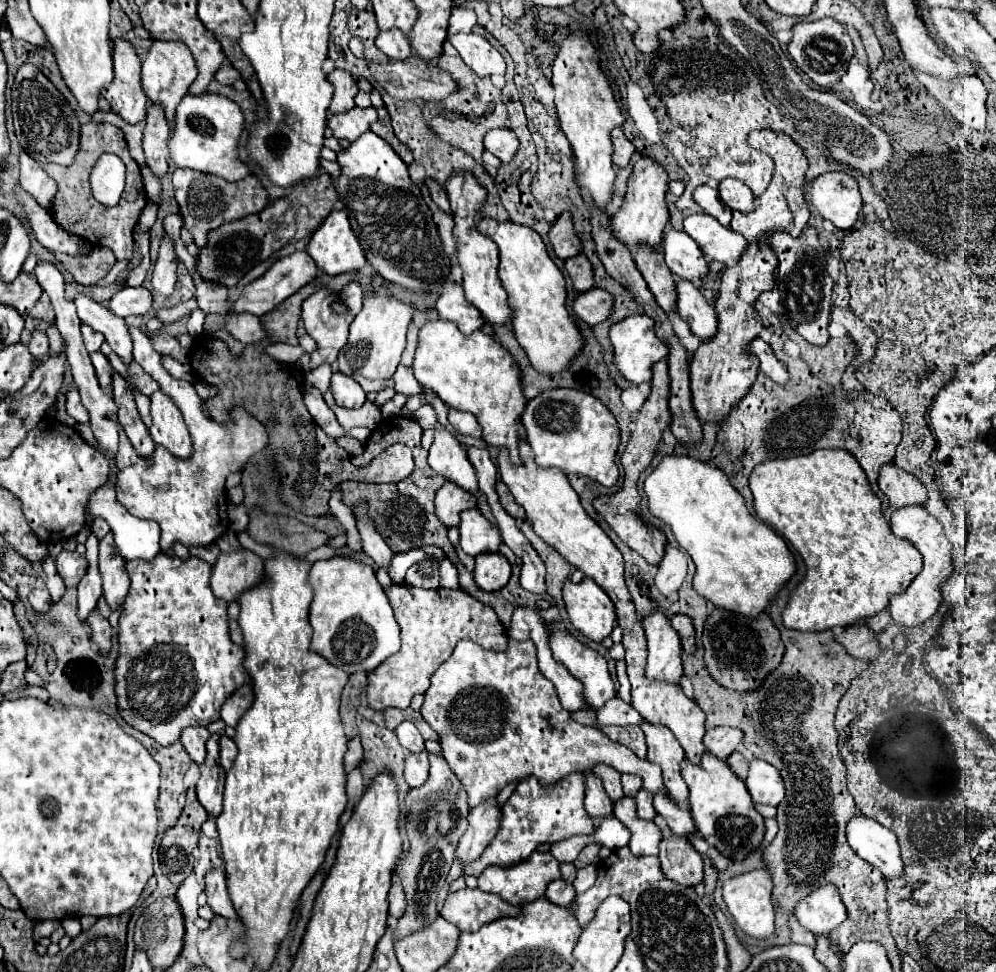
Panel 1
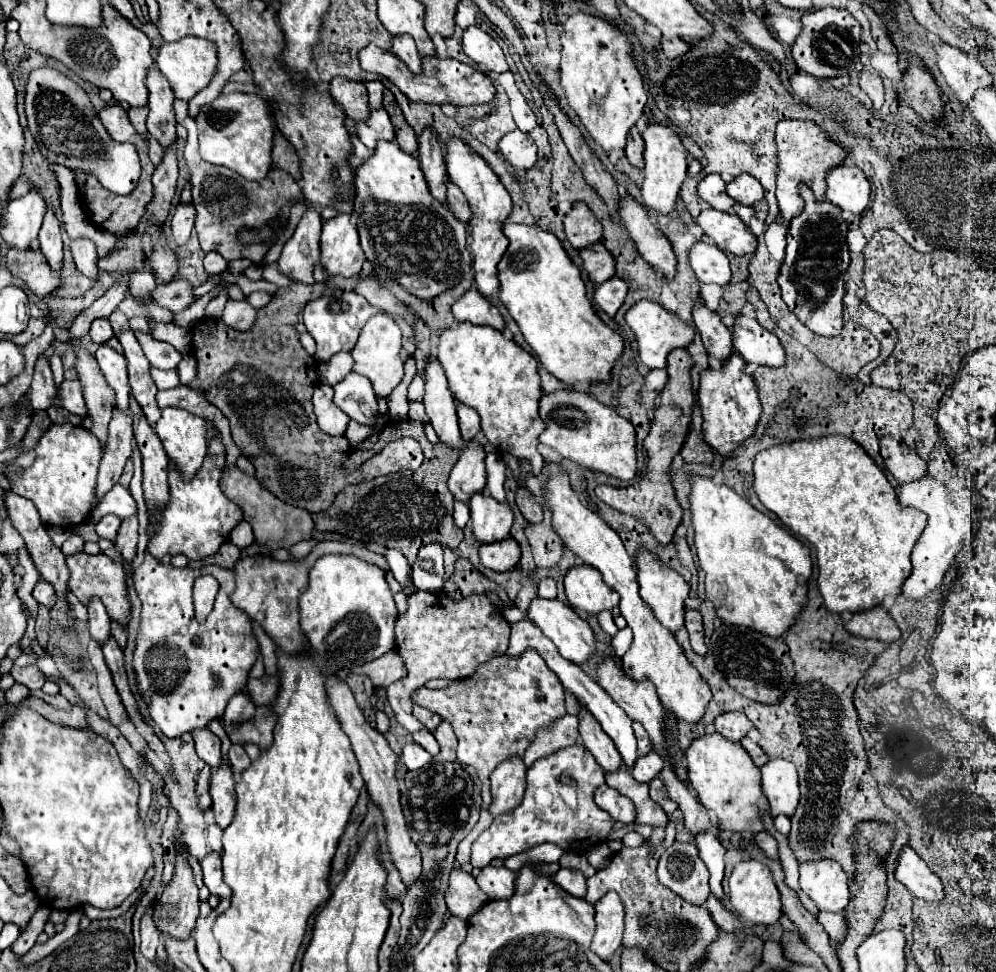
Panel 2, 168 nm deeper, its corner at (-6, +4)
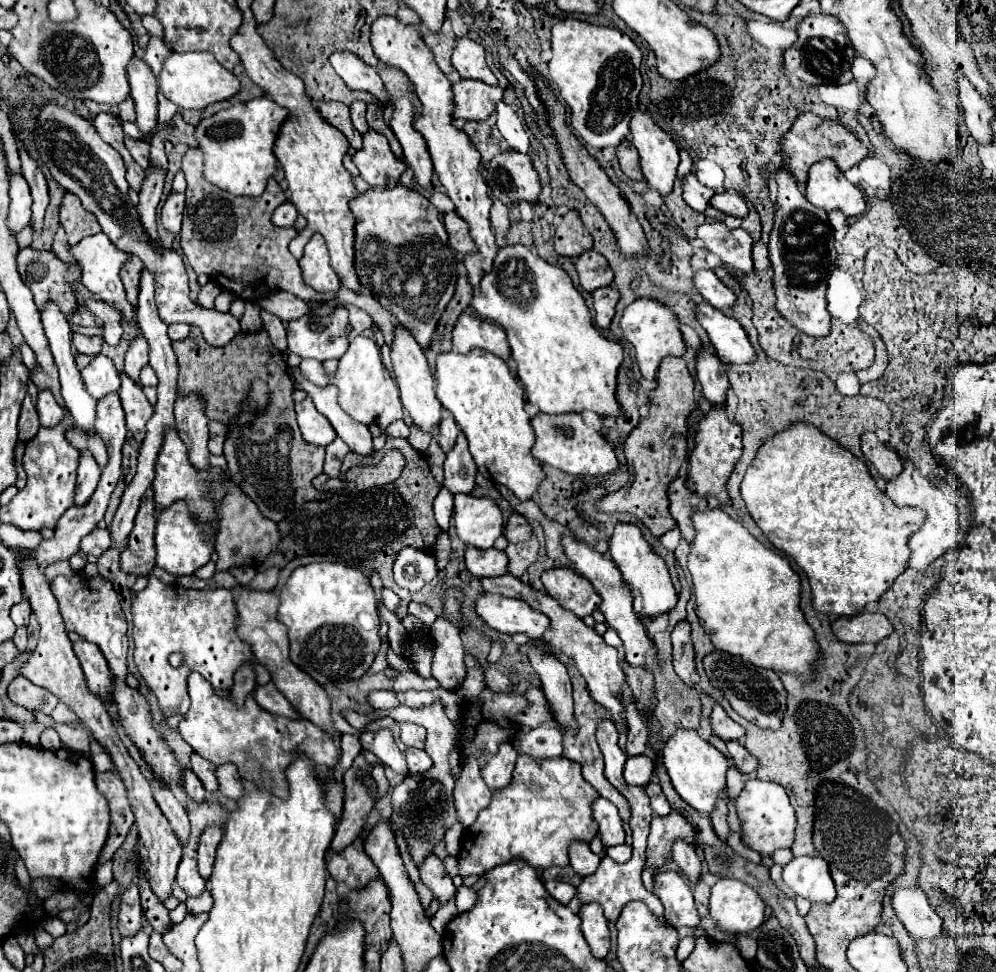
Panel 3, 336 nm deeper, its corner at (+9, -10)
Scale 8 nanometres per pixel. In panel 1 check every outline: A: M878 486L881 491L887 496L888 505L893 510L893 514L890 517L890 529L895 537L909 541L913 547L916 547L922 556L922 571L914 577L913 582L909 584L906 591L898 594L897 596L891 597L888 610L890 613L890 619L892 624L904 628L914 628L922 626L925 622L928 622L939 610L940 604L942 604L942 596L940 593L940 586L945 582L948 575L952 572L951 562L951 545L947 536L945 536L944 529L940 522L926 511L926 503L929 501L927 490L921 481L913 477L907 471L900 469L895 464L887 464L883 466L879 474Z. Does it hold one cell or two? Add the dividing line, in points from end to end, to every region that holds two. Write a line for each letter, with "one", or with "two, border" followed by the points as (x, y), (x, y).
A: two, border (924, 506), (914, 504), (893, 510)

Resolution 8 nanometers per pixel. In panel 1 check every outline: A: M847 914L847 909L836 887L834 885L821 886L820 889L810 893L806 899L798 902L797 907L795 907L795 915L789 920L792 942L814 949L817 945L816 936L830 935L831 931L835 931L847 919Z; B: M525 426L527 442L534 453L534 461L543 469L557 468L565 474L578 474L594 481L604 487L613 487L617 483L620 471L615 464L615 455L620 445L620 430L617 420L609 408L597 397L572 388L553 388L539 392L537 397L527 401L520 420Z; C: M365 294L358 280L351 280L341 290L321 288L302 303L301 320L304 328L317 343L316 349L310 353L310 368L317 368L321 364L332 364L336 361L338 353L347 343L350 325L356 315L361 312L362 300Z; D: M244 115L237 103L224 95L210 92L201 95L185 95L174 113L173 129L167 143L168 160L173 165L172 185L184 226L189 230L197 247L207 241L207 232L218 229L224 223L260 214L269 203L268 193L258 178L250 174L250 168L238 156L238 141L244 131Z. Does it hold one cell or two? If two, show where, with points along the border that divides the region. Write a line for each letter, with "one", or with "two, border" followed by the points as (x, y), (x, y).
A: two, border (795, 915), (796, 919), (815, 936)
B: one
C: one
D: two, border (173, 167), (193, 168), (232, 181), (250, 174)

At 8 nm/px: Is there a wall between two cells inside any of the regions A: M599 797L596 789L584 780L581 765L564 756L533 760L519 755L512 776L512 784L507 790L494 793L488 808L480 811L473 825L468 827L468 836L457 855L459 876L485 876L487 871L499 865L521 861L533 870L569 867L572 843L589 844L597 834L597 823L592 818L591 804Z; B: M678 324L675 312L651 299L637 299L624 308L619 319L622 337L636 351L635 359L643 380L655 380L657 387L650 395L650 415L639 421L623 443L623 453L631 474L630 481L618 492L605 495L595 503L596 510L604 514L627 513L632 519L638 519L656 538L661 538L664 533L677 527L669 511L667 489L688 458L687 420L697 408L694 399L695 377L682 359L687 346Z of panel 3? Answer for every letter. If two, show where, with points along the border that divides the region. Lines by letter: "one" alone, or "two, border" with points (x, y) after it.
A: one
B: two, border (681, 357), (667, 355), (659, 363), (655, 380)

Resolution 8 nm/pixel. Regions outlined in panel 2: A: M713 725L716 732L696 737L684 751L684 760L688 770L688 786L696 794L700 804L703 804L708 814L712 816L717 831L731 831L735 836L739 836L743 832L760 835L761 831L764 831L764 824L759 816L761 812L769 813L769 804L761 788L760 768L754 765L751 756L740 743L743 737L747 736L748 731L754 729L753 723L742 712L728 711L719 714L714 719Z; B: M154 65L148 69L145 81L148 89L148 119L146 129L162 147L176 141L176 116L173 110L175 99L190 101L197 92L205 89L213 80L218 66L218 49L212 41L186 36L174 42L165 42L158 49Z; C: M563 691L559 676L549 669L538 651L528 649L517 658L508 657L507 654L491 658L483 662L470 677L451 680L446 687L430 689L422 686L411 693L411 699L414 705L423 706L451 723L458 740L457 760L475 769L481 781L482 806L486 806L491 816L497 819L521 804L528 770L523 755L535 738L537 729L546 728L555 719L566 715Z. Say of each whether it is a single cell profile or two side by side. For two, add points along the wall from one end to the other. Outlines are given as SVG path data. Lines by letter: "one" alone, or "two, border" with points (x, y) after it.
A: two, border (716, 732), (731, 741), (739, 742)
B: two, border (154, 65), (167, 80), (171, 92), (176, 98)
C: two, border (522, 758), (518, 755), (511, 755), (490, 773), (491, 801), (488, 806)

